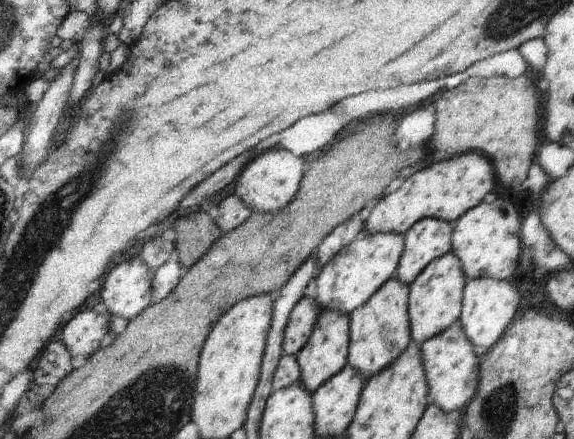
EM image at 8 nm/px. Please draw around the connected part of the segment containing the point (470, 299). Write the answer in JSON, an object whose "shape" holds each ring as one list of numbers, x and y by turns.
{"shape":[[481,277,468,280,464,291,464,307,461,318,463,328,473,345,486,347,489,351,495,343,501,341,505,331,521,315,520,291,516,282,499,280,493,277]]}

